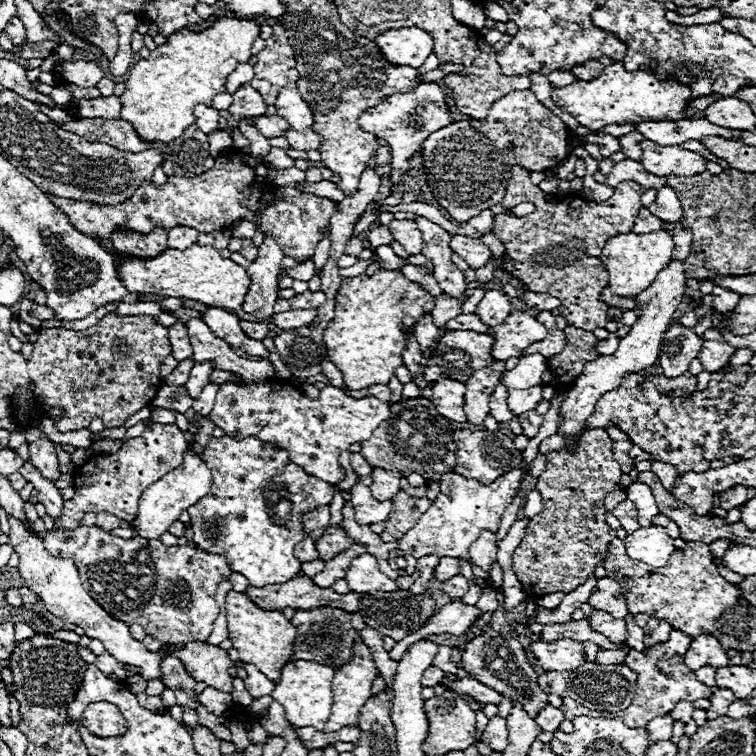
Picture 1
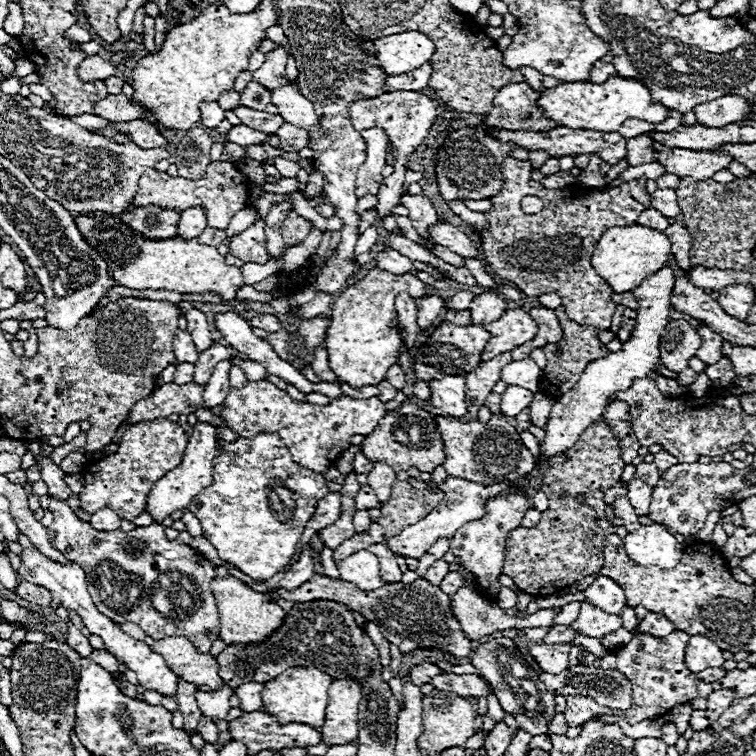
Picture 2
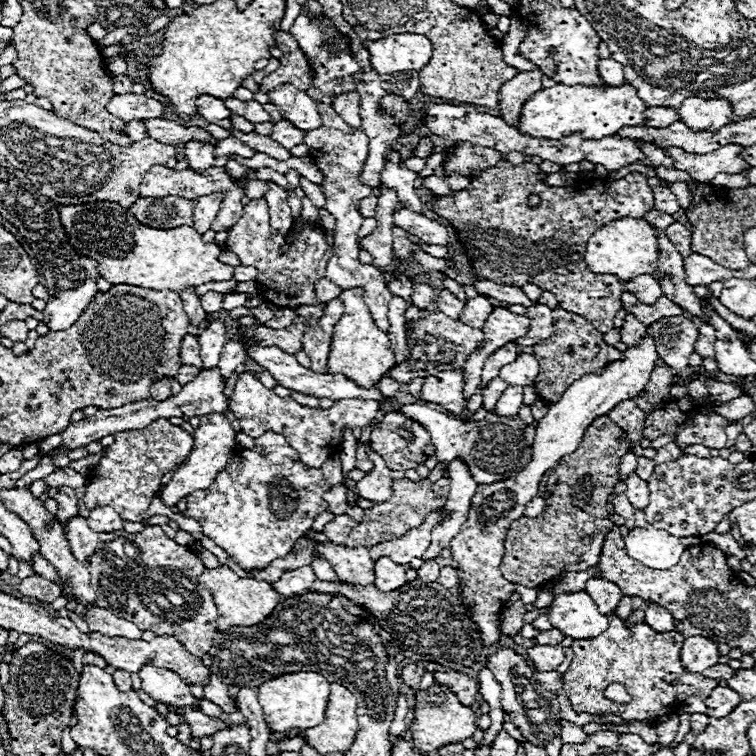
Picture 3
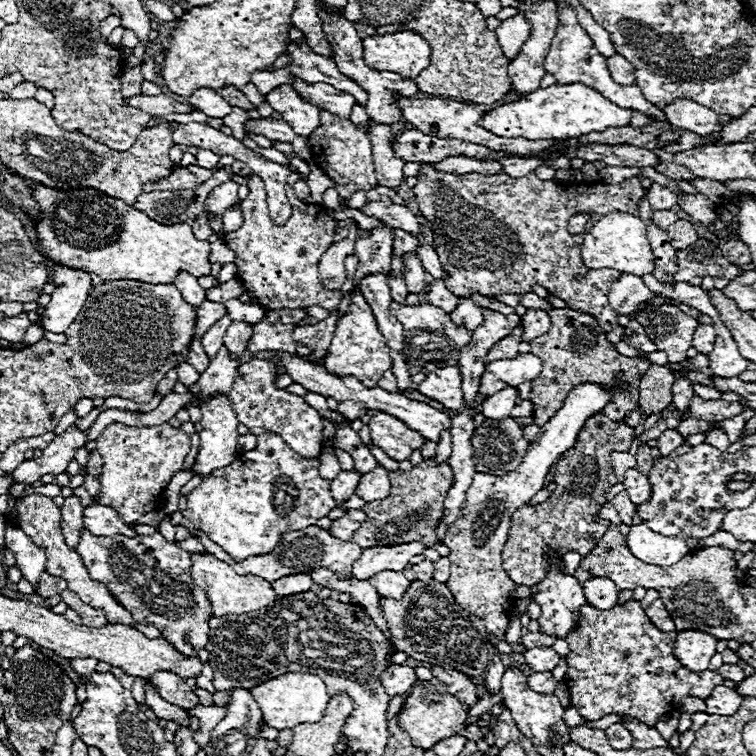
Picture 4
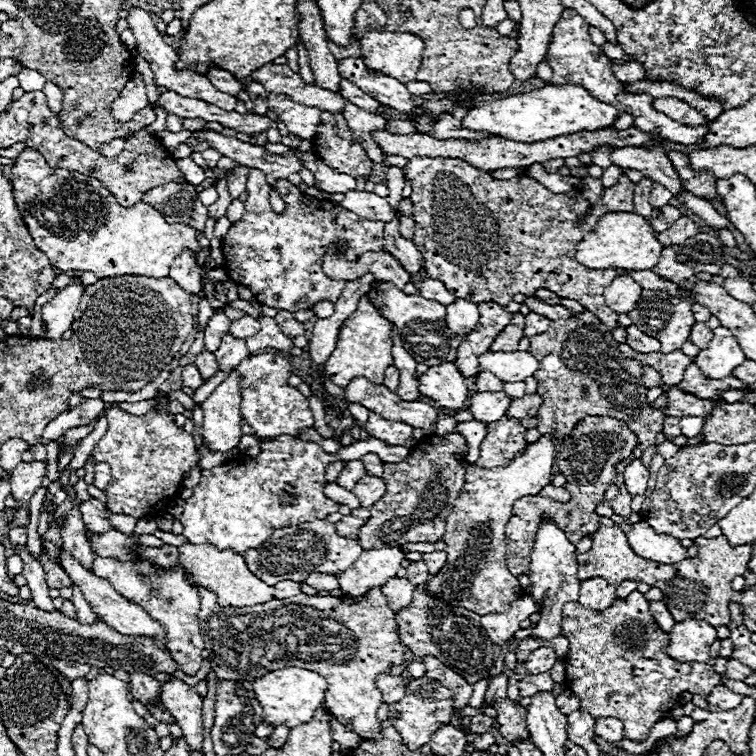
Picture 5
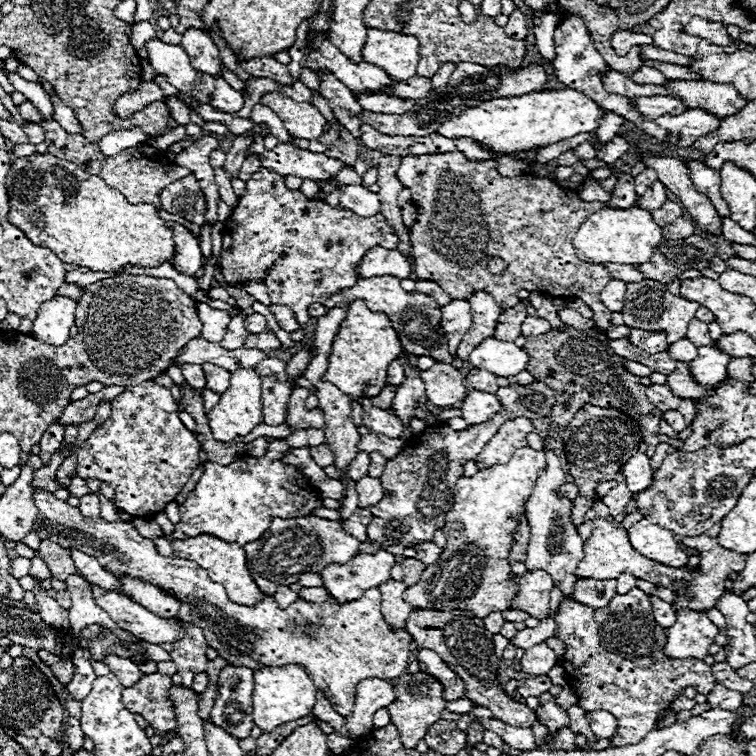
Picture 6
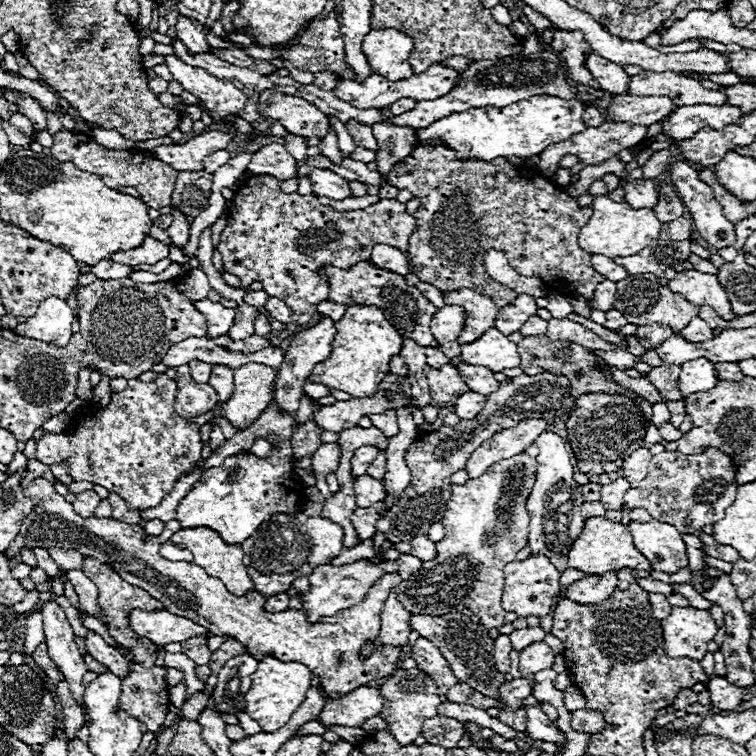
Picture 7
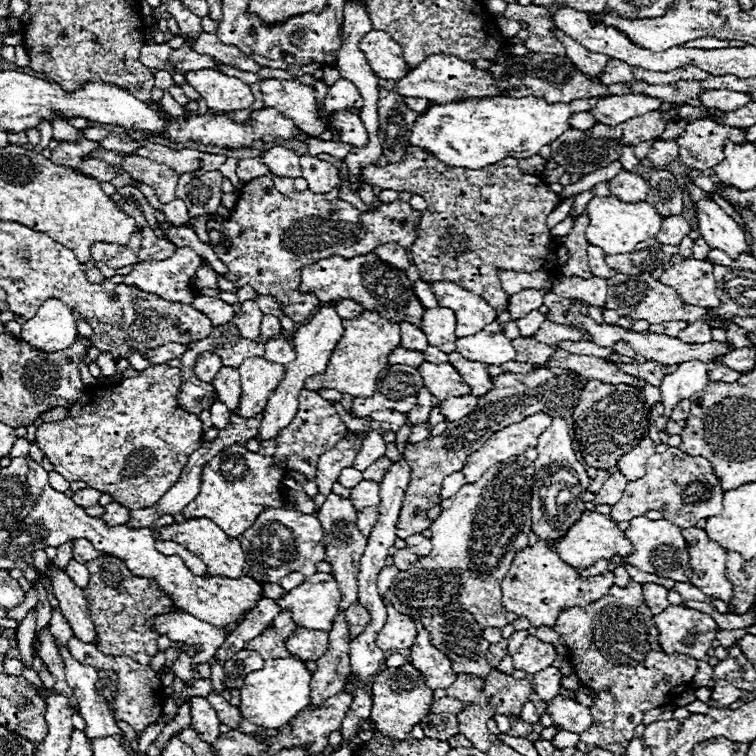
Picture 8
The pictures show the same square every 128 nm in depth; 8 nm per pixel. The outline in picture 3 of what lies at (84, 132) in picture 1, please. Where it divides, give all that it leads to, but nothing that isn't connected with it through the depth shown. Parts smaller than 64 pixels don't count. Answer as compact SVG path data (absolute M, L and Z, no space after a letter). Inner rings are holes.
M162 118L144 120L144 126L146 126L146 136L154 138L156 142L162 142L162 144L176 146L176 144L186 144L188 140L206 140L210 144L218 142L202 128L196 128L196 126L186 128L178 122L170 122L170 120L162 120Z

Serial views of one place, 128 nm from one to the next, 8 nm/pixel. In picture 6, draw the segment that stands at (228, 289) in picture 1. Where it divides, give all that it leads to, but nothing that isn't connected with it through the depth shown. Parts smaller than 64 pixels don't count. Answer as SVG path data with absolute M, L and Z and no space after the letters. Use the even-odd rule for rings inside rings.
M34 152L30 156L14 160L8 172L6 188L12 204L12 210L8 214L10 222L18 226L36 246L50 248L64 264L84 266L92 272L120 272L124 266L158 268L176 252L174 232L170 226L166 226L166 220L158 216L156 206L130 204L122 200L122 194L110 188L102 178L92 176L52 154Z

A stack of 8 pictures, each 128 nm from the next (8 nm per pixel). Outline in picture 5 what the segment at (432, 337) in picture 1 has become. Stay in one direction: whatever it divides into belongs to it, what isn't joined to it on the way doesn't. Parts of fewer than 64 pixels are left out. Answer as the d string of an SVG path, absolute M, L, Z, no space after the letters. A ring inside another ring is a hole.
M386 222L384 224L384 250L390 252L410 274L412 278L420 274L422 270L422 254L418 252L416 244L412 240L404 240L398 232L400 222Z

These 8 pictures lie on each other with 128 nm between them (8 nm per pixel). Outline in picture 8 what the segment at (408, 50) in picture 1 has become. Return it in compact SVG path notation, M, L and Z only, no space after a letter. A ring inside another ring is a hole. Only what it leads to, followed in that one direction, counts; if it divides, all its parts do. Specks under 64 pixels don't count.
M370 30L360 40L360 50L366 54L370 68L378 78L400 80L408 74L408 64L402 58L402 46L382 30Z

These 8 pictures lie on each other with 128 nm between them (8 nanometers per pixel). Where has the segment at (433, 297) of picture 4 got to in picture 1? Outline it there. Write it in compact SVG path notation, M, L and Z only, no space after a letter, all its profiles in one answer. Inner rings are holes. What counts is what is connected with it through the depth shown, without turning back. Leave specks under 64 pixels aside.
M458 314L456 318L448 320L444 330L474 330L474 332L488 332L488 326L480 322L476 314Z

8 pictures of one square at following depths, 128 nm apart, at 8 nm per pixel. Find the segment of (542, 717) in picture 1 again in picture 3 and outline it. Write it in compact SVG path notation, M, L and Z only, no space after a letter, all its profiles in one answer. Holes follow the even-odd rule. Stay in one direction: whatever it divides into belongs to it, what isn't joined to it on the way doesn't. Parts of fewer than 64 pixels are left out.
M568 720L560 722L560 730L562 730L562 742L564 744L578 744L578 742L586 740L586 734L582 732L582 728L568 722Z

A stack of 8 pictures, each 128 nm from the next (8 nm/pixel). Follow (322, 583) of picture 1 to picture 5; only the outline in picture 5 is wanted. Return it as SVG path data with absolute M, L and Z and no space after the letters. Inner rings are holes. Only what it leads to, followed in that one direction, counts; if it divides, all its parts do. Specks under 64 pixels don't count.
M458 432L448 434L444 440L434 434L434 438L424 436L416 444L416 448L410 452L410 456L400 464L384 464L384 476L386 478L386 498L380 498L372 508L372 518L378 518L380 524L364 524L358 530L358 542L364 550L370 548L382 548L382 546L394 546L396 544L414 544L414 542L438 542L444 536L446 530L446 518L452 510L454 500L458 498L458 492L464 486L464 466L454 460L456 452L466 452L466 440Z

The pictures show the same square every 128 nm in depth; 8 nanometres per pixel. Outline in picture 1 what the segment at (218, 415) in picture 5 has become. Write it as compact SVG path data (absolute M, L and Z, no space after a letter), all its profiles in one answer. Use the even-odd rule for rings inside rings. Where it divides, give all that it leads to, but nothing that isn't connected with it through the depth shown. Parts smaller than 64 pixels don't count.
M188 448L182 466L174 468L170 474L166 474L158 482L154 482L146 492L142 492L140 504L138 504L138 514L132 522L132 526L136 528L134 536L138 536L138 538L160 538L170 528L170 524L178 520L182 510L194 506L200 498L204 498L210 492L210 486L212 486L210 470L202 462L202 458L194 456Z

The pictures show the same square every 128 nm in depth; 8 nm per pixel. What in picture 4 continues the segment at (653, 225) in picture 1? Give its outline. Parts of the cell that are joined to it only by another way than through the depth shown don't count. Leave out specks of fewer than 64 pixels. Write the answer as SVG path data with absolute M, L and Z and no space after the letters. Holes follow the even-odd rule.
M654 210L654 214L652 214L652 222L658 228L664 228L664 230L668 230L668 226L674 224L676 220L678 218L676 218L676 214L672 210Z

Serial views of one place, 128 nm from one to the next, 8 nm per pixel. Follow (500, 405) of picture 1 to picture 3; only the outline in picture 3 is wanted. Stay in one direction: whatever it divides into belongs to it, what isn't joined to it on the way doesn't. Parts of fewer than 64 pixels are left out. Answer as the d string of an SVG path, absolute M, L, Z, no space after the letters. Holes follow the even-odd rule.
M494 378L486 388L484 388L484 408L486 410L494 410L498 398L502 396L502 392L508 388L508 384L500 378Z

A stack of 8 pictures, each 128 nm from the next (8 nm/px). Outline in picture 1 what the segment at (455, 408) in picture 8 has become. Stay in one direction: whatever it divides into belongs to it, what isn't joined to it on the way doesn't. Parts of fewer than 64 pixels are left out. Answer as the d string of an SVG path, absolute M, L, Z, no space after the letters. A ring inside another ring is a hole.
M544 384L532 386L530 390L508 390L506 402L514 414L522 414L538 406L538 402L542 400L542 390L544 390Z

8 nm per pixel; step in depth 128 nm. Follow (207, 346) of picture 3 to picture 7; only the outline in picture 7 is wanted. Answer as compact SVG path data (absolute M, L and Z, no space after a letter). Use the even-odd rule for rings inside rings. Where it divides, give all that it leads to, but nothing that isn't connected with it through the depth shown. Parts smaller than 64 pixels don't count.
M208 298L204 300L196 300L194 306L200 310L200 314L206 318L208 324L208 338L218 338L228 334L230 326L234 324L234 310L232 308L224 308L218 302L212 302Z

